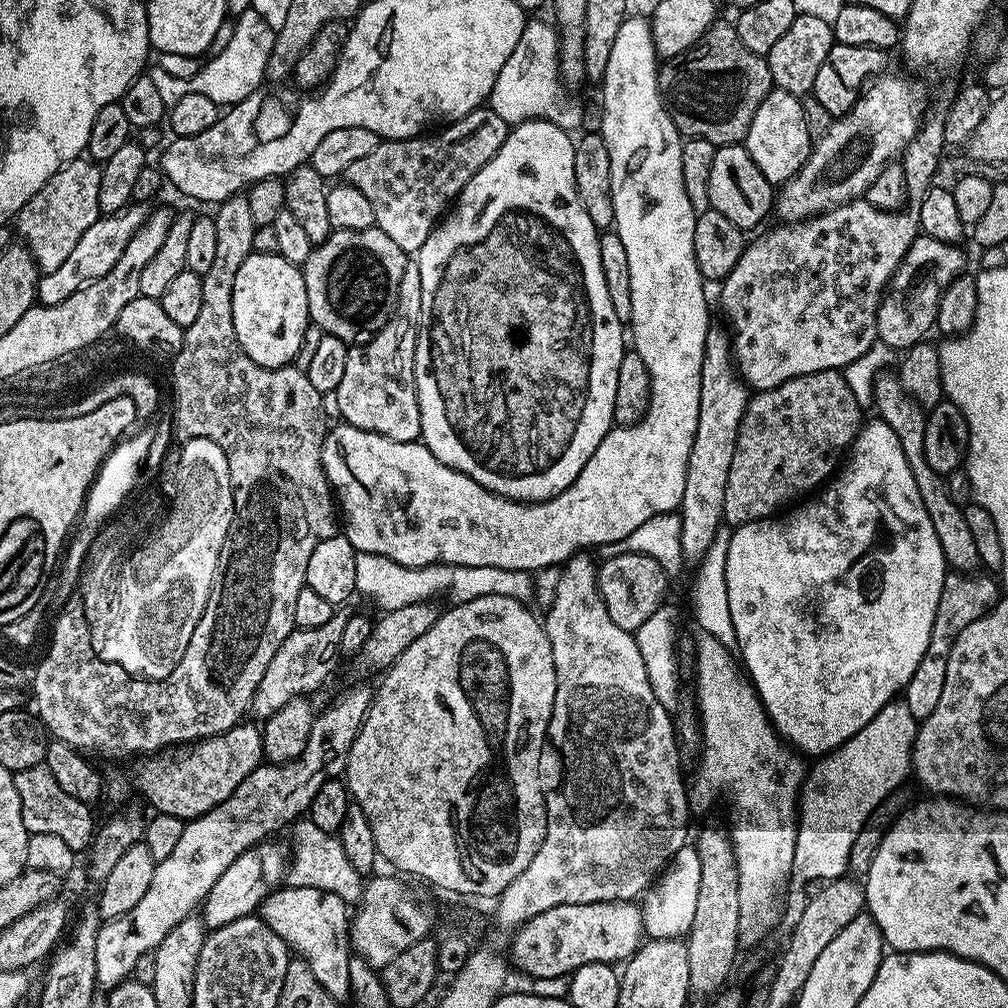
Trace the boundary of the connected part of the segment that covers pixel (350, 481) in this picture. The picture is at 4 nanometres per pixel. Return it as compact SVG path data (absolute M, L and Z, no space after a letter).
M629 14L624 17L622 26L618 30L618 38L614 38L614 46L610 49L610 62L606 65L606 74L602 81L604 87L604 113L600 116L598 131L606 142L606 150L610 150L610 186L614 198L614 218L616 219L614 231L618 238L622 238L622 246L626 246L626 259L630 262L630 300L632 306L632 319L630 321L630 344L636 353L646 362L646 370L650 374L651 396L648 403L648 413L637 424L613 427L612 431L602 438L602 442L592 451L590 462L582 466L576 481L564 492L557 492L550 500L535 502L521 502L508 500L499 492L486 490L484 484L474 482L466 474L438 462L434 454L422 442L398 442L386 438L382 434L367 432L355 428L352 424L343 422L329 427L328 435L324 437L322 446L322 466L328 479L328 487L332 489L338 501L339 511L342 513L342 532L353 544L357 553L382 555L390 558L402 566L421 568L431 564L457 564L458 566L498 566L502 570L518 570L529 574L537 574L544 567L550 568L553 564L563 565L571 556L585 550L592 550L595 544L608 544L615 546L619 540L625 540L642 522L654 518L663 512L676 512L682 502L682 490L686 490L686 466L690 462L690 450L694 446L694 434L698 430L698 406L702 398L702 362L704 361L704 343L710 327L708 321L708 300L704 297L706 281L698 270L698 262L694 258L694 226L698 213L690 206L690 198L686 198L686 186L682 182L682 134L676 129L676 124L670 118L668 107L660 96L660 77L658 75L658 57L652 26L647 15L635 16Z

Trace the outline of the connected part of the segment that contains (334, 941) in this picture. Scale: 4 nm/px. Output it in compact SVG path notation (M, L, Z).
M281 886L274 892L269 892L258 909L260 919L278 934L288 944L289 949L299 959L305 960L314 970L314 978L322 982L326 994L330 994L337 1002L347 1001L350 996L350 958L353 953L350 951L350 908L344 903L338 894L323 892L313 888L290 888Z

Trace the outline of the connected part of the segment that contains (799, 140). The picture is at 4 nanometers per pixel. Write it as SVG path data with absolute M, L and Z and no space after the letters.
M773 87L772 91L766 94L762 106L758 106L750 122L750 130L742 143L747 148L750 158L754 158L754 166L762 170L762 174L772 185L783 186L790 178L794 178L794 174L802 170L814 143L806 130L801 97Z

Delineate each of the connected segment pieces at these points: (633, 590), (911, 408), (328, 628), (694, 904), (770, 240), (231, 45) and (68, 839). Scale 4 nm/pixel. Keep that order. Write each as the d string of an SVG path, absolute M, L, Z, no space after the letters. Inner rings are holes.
M616 552L605 564L599 565L598 575L602 602L606 602L610 618L614 618L615 624L622 626L622 630L635 634L642 622L666 603L667 596L664 595L668 592L670 577L658 562L654 562L654 558L646 554Z
M881 374L877 376L876 383L872 385L872 398L874 408L877 408L879 419L886 422L886 426L890 426L890 430L894 430L894 434L898 434L898 443L902 445L902 454L906 454L906 463L910 465L910 474L914 474L914 483L918 485L918 494L922 494L922 502L926 506L926 516L930 518L930 522L934 522L934 534L938 534L938 542L942 546L942 554L944 555L944 563L949 569L952 568L956 574L972 574L981 567L978 558L978 549L974 542L974 537L970 535L970 525L966 523L964 517L964 509L955 505L951 500L950 490L948 489L948 481L936 473L934 466L930 466L928 455L926 454L926 412L921 408L918 402L914 402L914 398L910 398L910 394L906 394L906 390L902 390L899 379L895 375Z
M344 610L333 611L330 622L326 626L314 626L313 628L296 628L278 646L278 654L270 658L270 666L266 666L266 674L262 674L262 682L258 684L258 690L254 690L252 699L251 715L257 721L268 720L286 702L297 698L308 698L316 692L332 676L336 668L336 658L340 651L339 643L342 641L342 630L345 629L349 613Z
M694 846L679 848L668 861L668 867L656 877L651 888L643 893L641 912L644 931L653 940L687 937L694 926L694 913L698 907L698 890L702 883L702 865Z
M863 198L852 200L837 208L831 208L829 212L821 212L818 216L812 216L809 220L799 222L780 222L769 230L765 236L760 236L756 241L749 243L744 249L742 258L738 258L738 266L730 270L730 274L719 285L720 308L728 315L727 327L730 329L730 339L734 353L734 363L737 372L740 373L749 389L756 392L765 392L774 386L782 386L790 378L798 378L806 374L814 374L822 370L843 370L850 362L862 358L872 348L877 347L878 337L876 335L876 315L880 309L880 300L884 296L884 290L888 287L888 281L896 272L896 267L902 262L906 250L916 241L920 232L919 211L901 210L898 212L887 212L870 206L870 202Z
M256 6L235 17L234 24L236 29L233 30L232 37L225 42L224 49L205 68L198 69L189 80L184 76L175 76L164 68L151 69L152 81L162 93L164 105L171 106L178 102L182 94L197 92L206 94L206 98L210 98L215 104L231 106L245 100L251 92L261 87L260 83L265 83L266 62L270 62L270 50L274 50L276 41L274 24L271 24Z
M44 763L15 773L14 786L22 802L22 822L28 833L53 836L53 841L66 842L66 846L70 846L77 854L83 853L83 848L85 851L89 847L94 838L93 809L78 798L70 798L70 794L66 794L66 790L58 786L54 774L50 774Z

